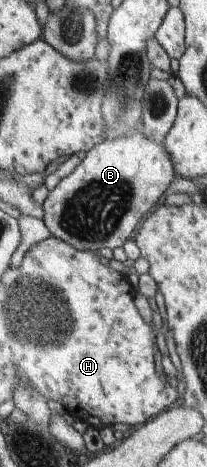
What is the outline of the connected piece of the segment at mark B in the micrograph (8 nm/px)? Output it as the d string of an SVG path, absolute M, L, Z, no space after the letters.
M141 127L128 136L104 140L60 183L43 204L48 231L80 251L122 247L141 222L159 206L160 198L176 178L174 164L163 144L146 138Z

